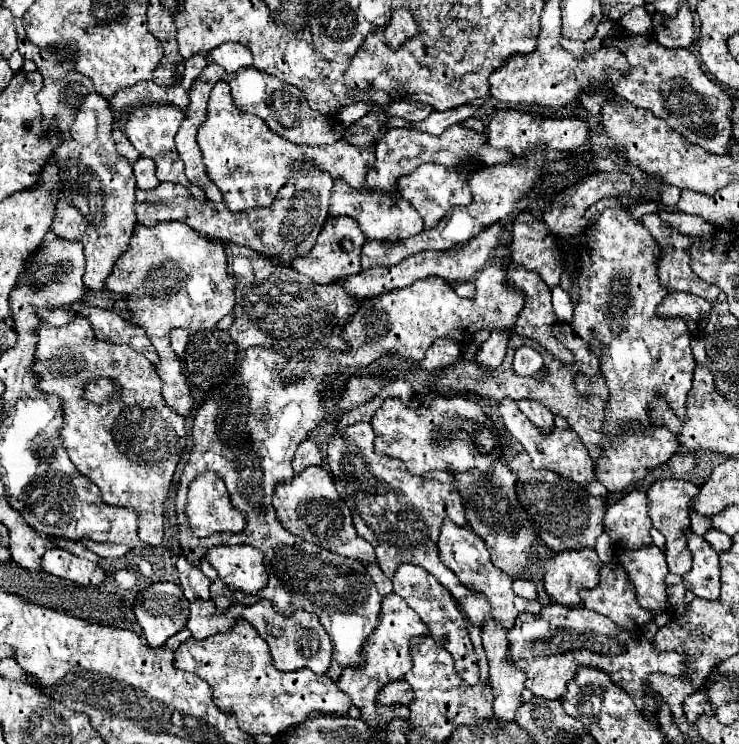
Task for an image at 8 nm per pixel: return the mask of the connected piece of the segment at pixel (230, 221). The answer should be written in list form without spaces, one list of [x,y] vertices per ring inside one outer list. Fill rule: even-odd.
[[[309,165],[307,171],[297,171],[291,175],[287,185],[277,193],[271,207],[265,209],[251,209],[241,213],[231,213],[225,203],[213,203],[213,201],[199,201],[191,195],[191,191],[183,185],[173,183],[161,183],[159,187],[151,191],[137,189],[137,221],[141,225],[157,225],[165,221],[181,221],[187,223],[195,231],[203,231],[209,237],[215,239],[227,239],[237,245],[251,247],[253,251],[267,255],[267,257],[279,257],[285,265],[291,265],[293,259],[305,257],[329,215],[329,191],[333,189],[333,179],[329,173],[319,171],[317,167]]]

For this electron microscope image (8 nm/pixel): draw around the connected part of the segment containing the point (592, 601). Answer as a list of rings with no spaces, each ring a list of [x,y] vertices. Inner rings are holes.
[[[613,561],[601,567],[597,589],[581,589],[581,601],[585,609],[597,611],[617,623],[621,629],[639,629],[653,615],[637,605],[635,591],[623,571],[623,567]]]

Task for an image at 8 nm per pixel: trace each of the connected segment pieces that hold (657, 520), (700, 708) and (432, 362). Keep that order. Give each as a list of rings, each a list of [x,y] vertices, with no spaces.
[[[669,479],[669,481],[656,481],[647,491],[647,501],[649,501],[649,517],[653,521],[653,527],[665,537],[665,555],[667,555],[667,565],[671,573],[685,575],[691,569],[691,551],[687,547],[687,537],[685,529],[689,527],[689,501],[693,495],[699,493],[699,487],[681,481],[681,479]]]
[[[701,689],[701,691],[695,691],[693,695],[689,695],[684,700],[683,710],[687,716],[688,723],[696,723],[696,718],[699,715],[713,715],[713,709],[703,699],[707,699],[707,693]]]
[[[437,339],[433,343],[433,347],[429,347],[429,351],[426,352],[425,359],[421,360],[421,363],[415,363],[415,361],[407,361],[407,363],[421,365],[421,369],[425,369],[425,371],[433,371],[433,369],[441,369],[441,367],[451,365],[458,360],[460,353],[460,345],[457,345],[455,341]]]

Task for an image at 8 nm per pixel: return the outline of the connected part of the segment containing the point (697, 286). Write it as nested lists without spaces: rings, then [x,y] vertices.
[[[651,213],[651,215],[643,215],[643,225],[651,231],[651,235],[655,237],[655,241],[659,243],[661,253],[663,253],[663,257],[661,257],[661,261],[659,261],[659,279],[661,279],[661,285],[667,287],[669,291],[693,293],[693,295],[699,295],[699,297],[703,297],[703,299],[707,299],[707,301],[715,301],[717,295],[721,293],[719,287],[713,287],[713,285],[705,283],[703,279],[699,279],[699,277],[691,271],[691,265],[689,265],[691,259],[689,259],[687,249],[689,249],[689,245],[693,243],[695,237],[691,237],[691,235],[683,235],[683,233],[671,229],[671,227],[665,225],[655,213]]]

